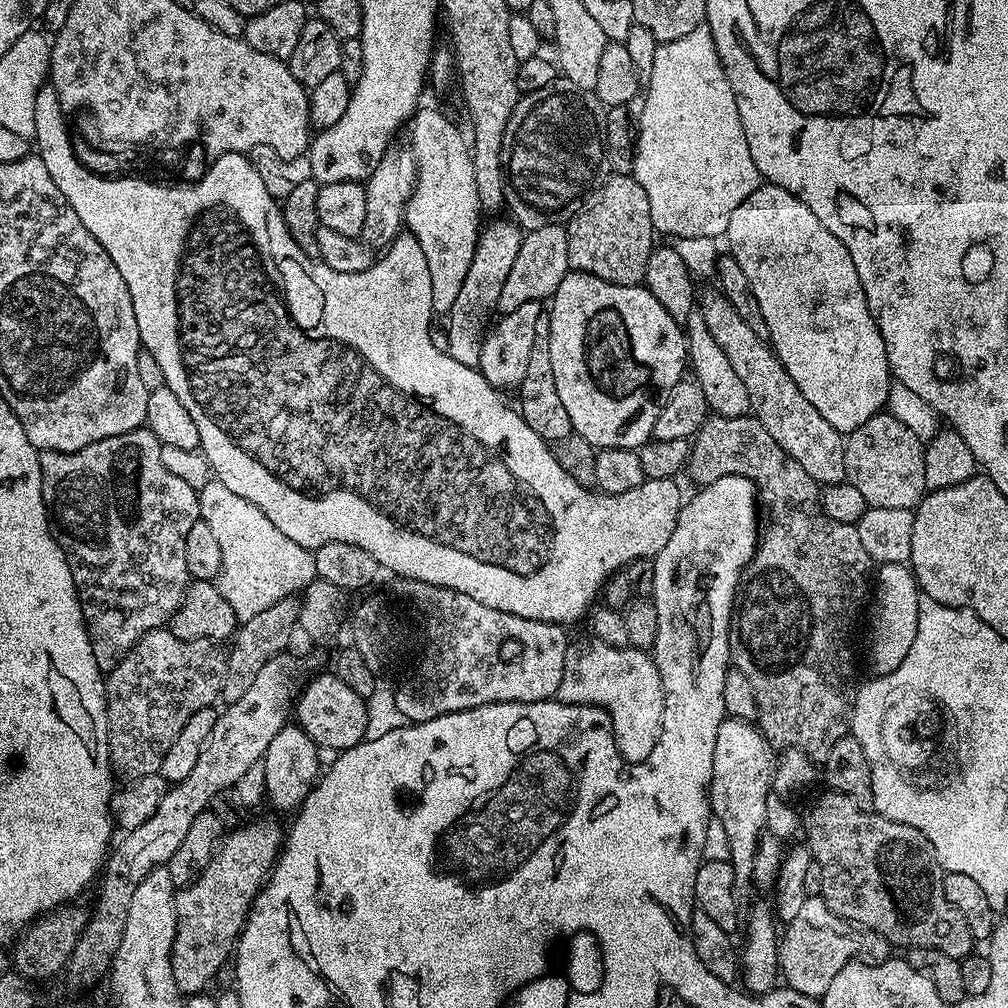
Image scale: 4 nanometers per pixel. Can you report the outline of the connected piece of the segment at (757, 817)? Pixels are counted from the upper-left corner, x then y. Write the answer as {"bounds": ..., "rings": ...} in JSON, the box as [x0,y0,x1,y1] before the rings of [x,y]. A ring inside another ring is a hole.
{"bounds":[708,718,774,890],"rings":[[[726,718],[718,726],[718,738],[714,738],[714,766],[712,781],[708,787],[708,807],[711,815],[726,829],[730,838],[730,863],[734,870],[737,889],[744,890],[752,884],[754,850],[758,850],[760,837],[765,835],[764,823],[768,820],[768,791],[774,788],[774,749],[755,723]]]}

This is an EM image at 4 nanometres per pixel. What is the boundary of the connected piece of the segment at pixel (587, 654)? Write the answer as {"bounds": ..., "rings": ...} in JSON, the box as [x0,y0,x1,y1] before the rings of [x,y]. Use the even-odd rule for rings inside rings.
{"bounds":[555,638,664,764],"rings":[[[595,638],[588,640],[573,639],[566,650],[566,666],[562,666],[562,682],[558,682],[555,699],[561,704],[589,704],[601,708],[608,714],[612,723],[612,732],[616,736],[616,749],[629,764],[641,764],[648,760],[662,734],[662,718],[664,717],[664,691],[660,667],[645,649],[619,648],[606,646],[606,642]]]}

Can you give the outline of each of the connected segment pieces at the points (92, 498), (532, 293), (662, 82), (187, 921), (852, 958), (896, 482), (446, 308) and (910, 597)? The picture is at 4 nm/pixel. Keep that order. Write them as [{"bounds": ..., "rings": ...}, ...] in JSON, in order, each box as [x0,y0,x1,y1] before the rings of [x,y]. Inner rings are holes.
[{"bounds":[40,426,200,670],"rings":[[[146,426],[130,430],[126,434],[118,434],[114,438],[102,438],[90,446],[82,446],[82,450],[73,452],[40,452],[40,469],[42,470],[42,498],[48,507],[51,527],[54,529],[56,541],[64,552],[66,562],[70,566],[70,574],[74,578],[74,586],[78,594],[78,602],[82,606],[82,618],[88,631],[88,637],[94,650],[94,658],[101,670],[110,670],[122,657],[131,650],[150,630],[163,628],[173,619],[180,607],[184,591],[188,588],[188,559],[186,558],[186,534],[190,534],[190,526],[200,519],[200,497],[197,489],[182,482],[175,474],[166,470],[162,462],[160,439]]]},{"bounds":[498,223,569,312],"rings":[[[563,223],[547,224],[527,233],[520,241],[518,258],[514,258],[514,266],[510,266],[510,278],[506,278],[506,286],[502,286],[502,295],[498,298],[499,311],[513,312],[525,302],[543,301],[545,297],[552,297],[558,290],[562,278],[567,276],[569,271],[568,230]]]},{"bounds":[634,23,762,238],"rings":[[[707,23],[698,25],[694,30],[690,30],[690,34],[686,34],[683,38],[678,38],[674,42],[666,42],[660,44],[654,54],[654,70],[650,74],[650,82],[646,85],[646,91],[643,93],[642,101],[644,100],[644,109],[641,110],[640,116],[638,112],[638,135],[636,138],[636,167],[634,169],[634,175],[638,183],[642,186],[642,190],[646,190],[646,194],[650,198],[650,218],[652,219],[652,227],[657,233],[664,232],[670,226],[670,216],[662,216],[662,210],[664,208],[664,198],[662,198],[662,192],[668,188],[672,188],[674,184],[674,174],[678,172],[676,166],[680,164],[686,164],[690,166],[688,172],[692,172],[692,166],[708,166],[708,186],[712,186],[712,190],[708,194],[712,196],[718,196],[718,190],[720,190],[720,206],[714,206],[714,210],[718,210],[718,218],[716,224],[710,224],[706,228],[700,228],[700,226],[694,226],[692,230],[704,230],[704,236],[712,236],[720,238],[728,231],[728,215],[734,210],[734,206],[739,206],[742,202],[746,202],[746,198],[750,198],[750,194],[754,194],[754,190],[759,188],[762,183],[762,177],[758,166],[754,166],[754,158],[750,158],[750,146],[746,146],[746,134],[742,130],[742,118],[738,114],[738,102],[734,98],[734,90],[730,90],[730,82],[726,78],[726,74],[722,70],[722,62],[718,58],[716,53],[716,47],[714,46],[714,38],[710,34]]]},{"bounds":[172,820,282,994],"rings":[[[256,820],[253,824],[244,824],[241,828],[236,828],[227,833],[216,848],[216,853],[210,858],[206,870],[198,874],[198,878],[187,888],[181,888],[176,894],[176,933],[172,943],[172,973],[174,982],[182,994],[200,994],[204,988],[220,972],[220,967],[224,963],[229,963],[233,955],[236,941],[240,931],[244,928],[244,923],[248,917],[248,912],[252,908],[252,903],[256,900],[256,895],[264,886],[264,881],[268,879],[272,865],[276,862],[276,857],[282,851],[282,828],[276,820]]]},{"bounds":[780,896,890,997],"rings":[[[808,896],[805,904],[793,920],[787,921],[780,940],[780,975],[787,987],[798,990],[798,994],[823,997],[825,986],[834,978],[838,967],[836,960],[836,936],[844,932],[844,957],[848,962],[871,962],[881,964],[889,959],[890,945],[886,938],[869,928],[857,926],[839,915],[835,908],[824,901],[824,897]]]},{"bounds":[844,410,929,510],"rings":[[[887,410],[862,422],[858,430],[847,433],[844,475],[847,483],[858,486],[870,508],[890,506],[894,510],[915,509],[929,491],[926,486],[924,444]]]},{"bounds":[406,107,482,313],"rings":[[[417,107],[411,121],[412,141],[410,147],[416,156],[416,188],[412,191],[412,200],[408,203],[406,224],[412,235],[418,238],[422,254],[426,254],[426,266],[430,266],[430,290],[432,291],[433,313],[451,313],[458,290],[466,282],[466,273],[470,262],[474,262],[476,243],[482,227],[482,209],[478,202],[478,186],[474,182],[474,162],[469,141],[456,129],[456,124],[444,112],[436,108]]]},{"bounds":[868,564,922,674],"rings":[[[903,564],[879,565],[874,576],[874,596],[875,592],[876,605],[872,608],[872,645],[868,648],[868,656],[872,659],[871,671],[883,674],[902,666],[902,658],[910,654],[910,646],[914,646],[914,638],[918,638],[922,593],[911,567]]]}]

